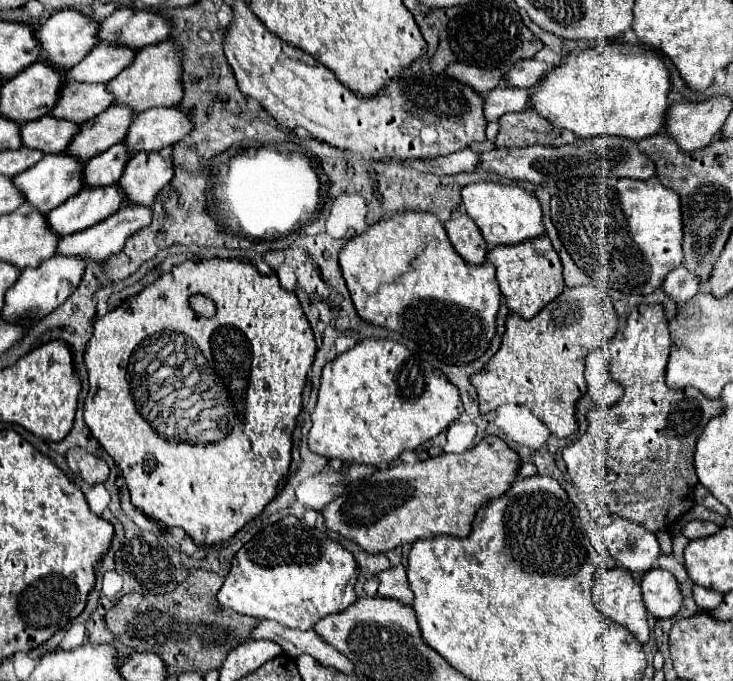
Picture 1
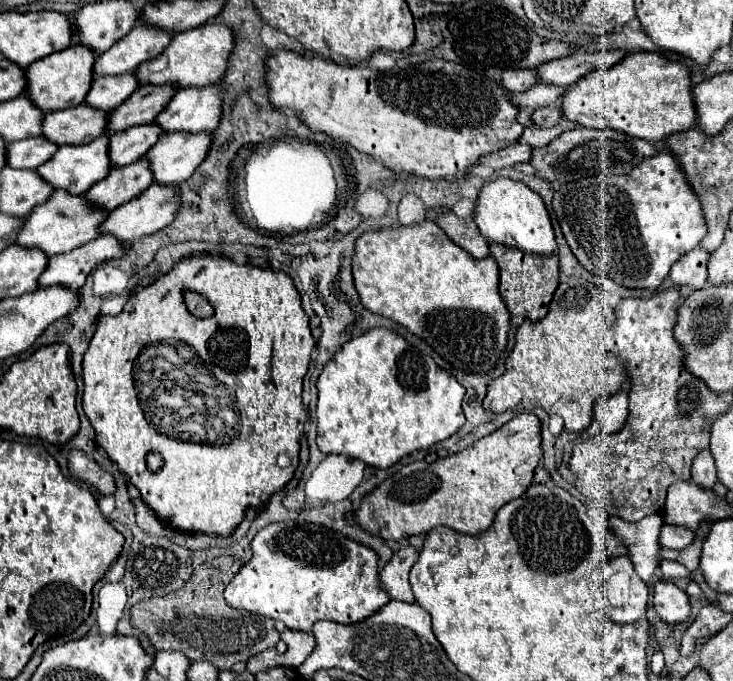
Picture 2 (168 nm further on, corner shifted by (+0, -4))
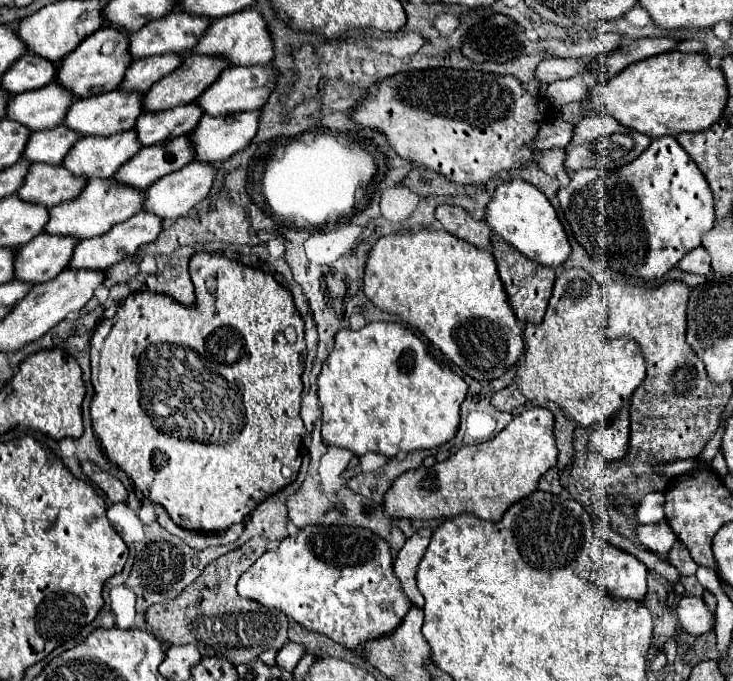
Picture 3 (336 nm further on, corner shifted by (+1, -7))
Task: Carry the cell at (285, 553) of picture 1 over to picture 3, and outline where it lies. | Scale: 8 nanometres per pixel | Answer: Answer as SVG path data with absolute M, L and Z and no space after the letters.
M310 525L300 529L296 535L288 535L250 565L250 569L238 581L238 593L240 597L250 597L266 607L286 613L302 627L324 633L352 651L362 649L362 645L368 641L390 635L412 607L410 599L402 593L398 577L394 577L390 545L368 529L348 525Z

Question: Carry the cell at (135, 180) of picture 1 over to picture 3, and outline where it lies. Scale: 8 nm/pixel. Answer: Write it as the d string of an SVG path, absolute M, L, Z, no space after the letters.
M260 109L226 117L204 115L198 127L190 133L196 147L194 159L204 163L222 163L226 157L242 151L258 131L258 117L262 117Z

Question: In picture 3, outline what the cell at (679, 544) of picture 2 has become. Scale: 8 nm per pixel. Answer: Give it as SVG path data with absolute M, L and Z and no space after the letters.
M664 519L654 523L654 525L638 523L636 535L638 535L638 541L646 549L650 549L650 551L654 551L658 555L666 555L672 549L672 545L676 543L676 535L674 535L674 531L670 529L670 525Z

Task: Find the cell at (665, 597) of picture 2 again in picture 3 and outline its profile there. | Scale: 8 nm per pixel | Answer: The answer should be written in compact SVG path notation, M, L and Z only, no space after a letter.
M682 597L676 605L676 615L680 625L690 635L706 635L716 627L716 615L706 607L700 597Z

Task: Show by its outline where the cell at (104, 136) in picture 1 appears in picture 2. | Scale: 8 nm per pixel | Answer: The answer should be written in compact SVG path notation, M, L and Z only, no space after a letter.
M139 86L121 106L111 110L105 134L115 134L131 126L151 124L151 120L165 108L175 94L171 86Z

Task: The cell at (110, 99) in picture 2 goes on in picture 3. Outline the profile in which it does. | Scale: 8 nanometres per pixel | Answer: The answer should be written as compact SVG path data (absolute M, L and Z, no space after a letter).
M178 53L142 57L140 61L132 61L120 89L124 89L124 91L138 89L138 91L146 93L156 81L160 81L168 73L176 71L180 65L182 65L182 57L178 57Z

